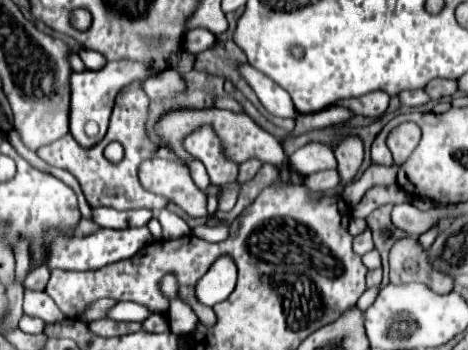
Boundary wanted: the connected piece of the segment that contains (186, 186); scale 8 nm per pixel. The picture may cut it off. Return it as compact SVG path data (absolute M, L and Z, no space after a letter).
M148 159L140 165L140 183L144 189L176 203L190 217L206 215L206 193L194 185L188 165L166 159Z

